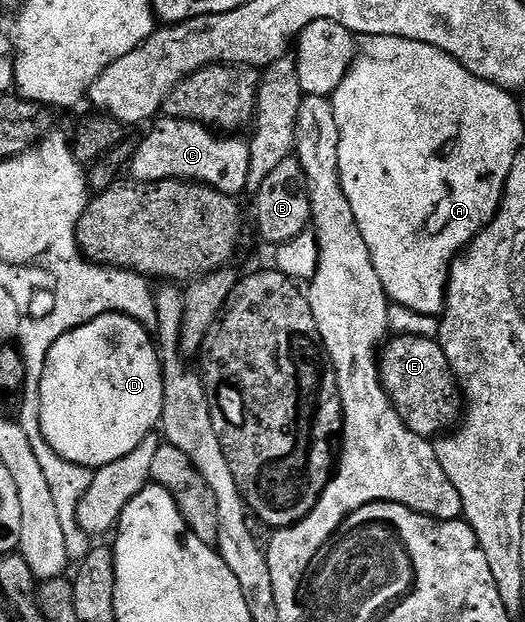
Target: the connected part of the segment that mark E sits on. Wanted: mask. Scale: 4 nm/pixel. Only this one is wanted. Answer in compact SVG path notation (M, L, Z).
M391 336L381 346L378 373L382 376L382 385L394 404L394 410L408 431L434 439L459 424L460 405L458 409L454 402L454 396L457 398L460 393L458 382L450 370L448 355L444 355L441 344L435 338Z

